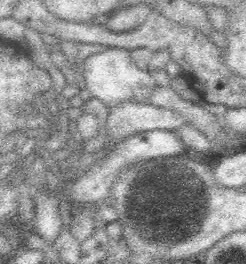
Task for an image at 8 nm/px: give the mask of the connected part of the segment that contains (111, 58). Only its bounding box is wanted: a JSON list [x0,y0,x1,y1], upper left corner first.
[79,48,156,108]

